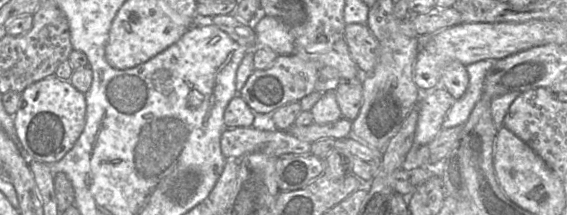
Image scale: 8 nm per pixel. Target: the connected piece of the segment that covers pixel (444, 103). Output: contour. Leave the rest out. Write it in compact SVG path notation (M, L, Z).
M443 87L420 89L414 146L427 145L442 129L446 113L456 99Z

